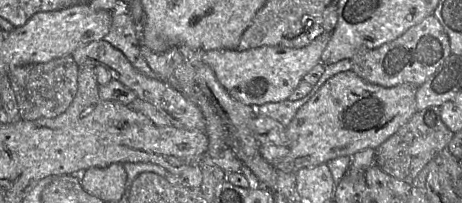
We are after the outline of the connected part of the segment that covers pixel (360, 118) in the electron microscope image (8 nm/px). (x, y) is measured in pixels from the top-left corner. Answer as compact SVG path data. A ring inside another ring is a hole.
M352 70L334 75L298 109L292 121L286 126L289 153L277 164L277 169L285 173L296 173L301 168L327 164L338 157L351 157L367 148L376 149L418 111L415 99L417 87L419 86L410 84L382 87L363 80Z

